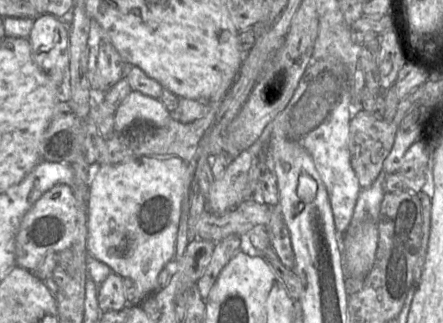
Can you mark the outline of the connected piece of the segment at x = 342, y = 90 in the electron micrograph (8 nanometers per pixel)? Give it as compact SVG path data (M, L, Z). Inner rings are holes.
M333 57L312 60L286 107L264 128L258 139L250 146L252 157L248 172L252 200L264 203L261 187L264 173L274 171L274 147L276 142L296 142L313 158L323 180L337 232L343 235L348 229L358 196L362 190L352 167L349 150L352 109L352 77L350 70Z

